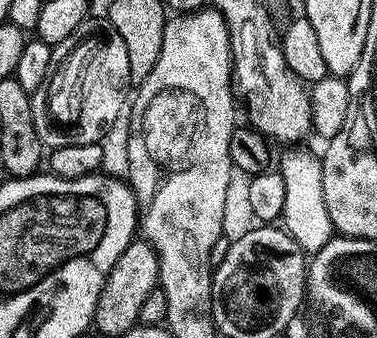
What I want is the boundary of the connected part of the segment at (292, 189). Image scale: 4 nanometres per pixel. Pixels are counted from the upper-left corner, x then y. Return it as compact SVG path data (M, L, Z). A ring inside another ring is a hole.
M291 148L281 158L279 173L285 180L285 206L281 215L283 228L301 250L313 254L334 237L335 229L325 208L322 159L309 150Z

